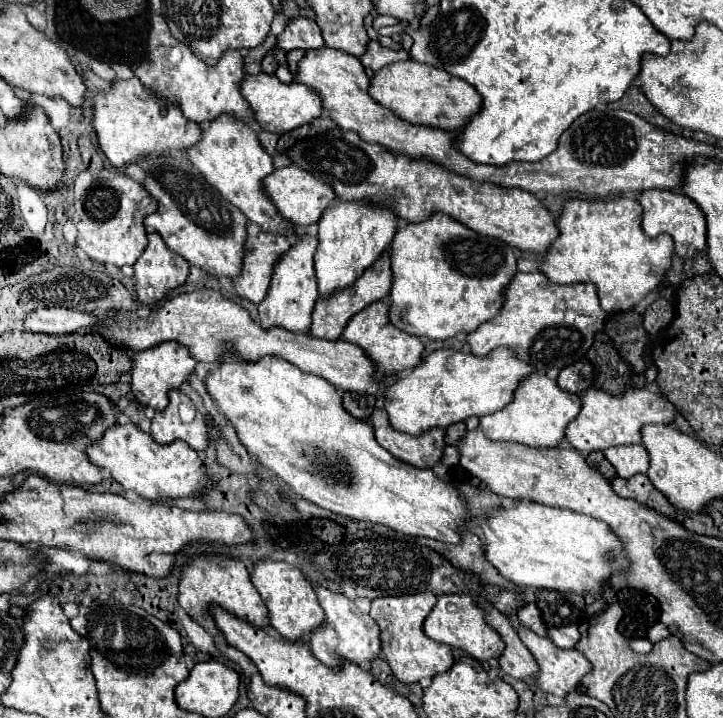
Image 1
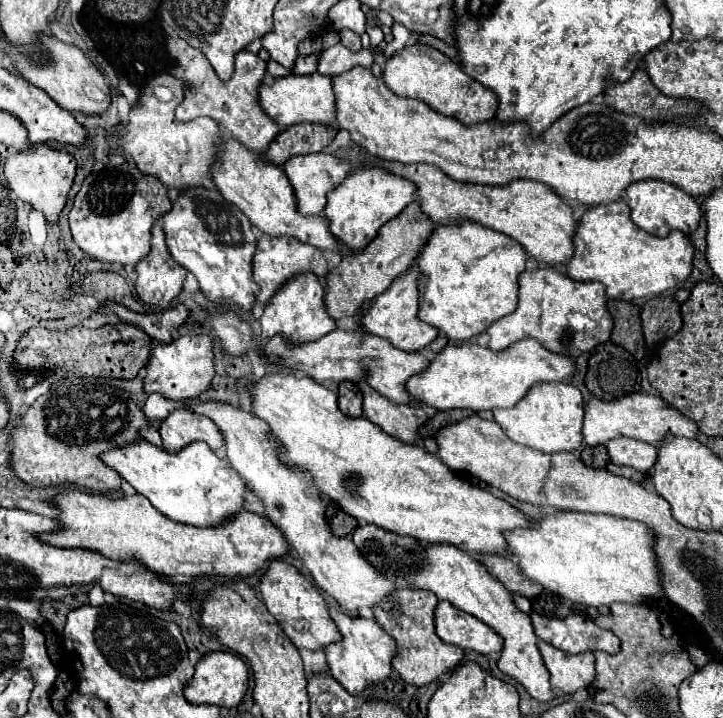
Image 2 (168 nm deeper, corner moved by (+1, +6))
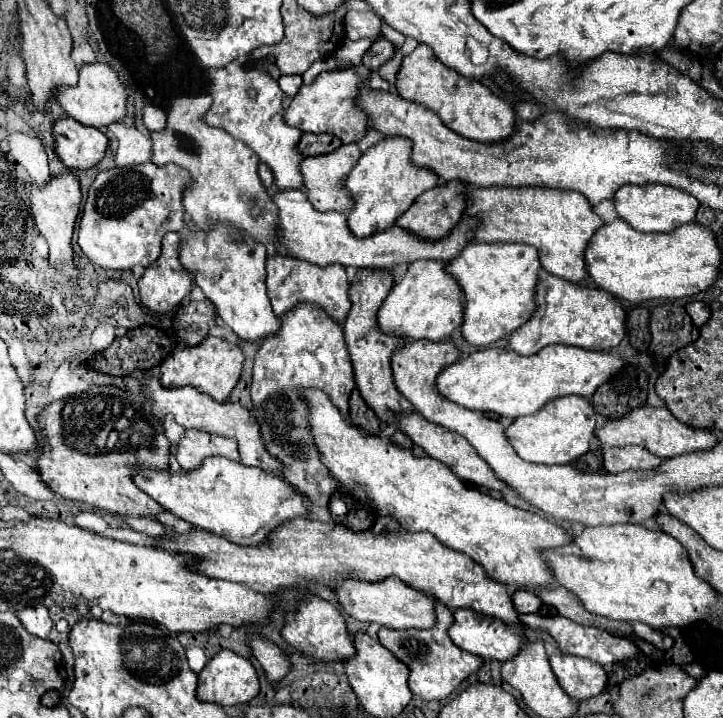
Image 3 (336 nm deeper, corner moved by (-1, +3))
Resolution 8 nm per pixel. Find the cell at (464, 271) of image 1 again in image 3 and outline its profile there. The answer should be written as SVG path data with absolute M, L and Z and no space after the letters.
M471 242L465 246L465 250L453 258L447 266L447 272L459 282L465 294L465 316L463 316L463 326L461 332L465 340L473 346L489 346L505 336L509 336L513 330L525 324L525 320L531 318L535 312L535 286L539 280L539 254L535 246L531 244L479 244Z

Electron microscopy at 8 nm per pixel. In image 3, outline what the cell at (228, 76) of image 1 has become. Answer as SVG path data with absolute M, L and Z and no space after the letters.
M237 62L227 64L219 70L207 70L211 80L209 94L213 98L213 106L205 116L205 122L217 128L227 130L233 138L247 144L261 162L265 162L273 170L275 186L279 192L283 190L303 190L303 174L299 174L299 162L303 154L299 154L299 138L303 132L299 128L287 126L283 122L283 90L277 80L273 80L265 70L247 68Z

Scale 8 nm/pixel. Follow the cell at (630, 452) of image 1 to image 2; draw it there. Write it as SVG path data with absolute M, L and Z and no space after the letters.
M629 437L611 439L609 443L605 443L605 447L609 451L609 459L613 465L627 465L627 467L633 467L641 473L649 473L651 467L655 465L655 459L657 459L655 445L635 441Z

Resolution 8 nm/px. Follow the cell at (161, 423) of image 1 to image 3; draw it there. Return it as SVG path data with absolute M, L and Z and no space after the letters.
M187 430L185 438L177 446L177 462L183 470L197 470L203 458L209 456L225 456L229 460L239 460L237 442L233 438L201 432L201 430Z

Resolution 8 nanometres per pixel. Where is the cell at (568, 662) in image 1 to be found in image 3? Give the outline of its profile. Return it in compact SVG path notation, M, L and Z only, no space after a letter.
M551 654L549 662L559 686L577 702L601 694L607 686L607 674L603 666L587 658L569 654Z

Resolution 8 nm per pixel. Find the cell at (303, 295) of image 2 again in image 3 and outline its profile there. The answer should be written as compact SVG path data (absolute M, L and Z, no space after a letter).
M299 304L281 316L281 330L275 336L269 336L255 356L251 414L261 426L267 452L287 466L287 470L283 470L283 478L301 490L313 506L327 506L331 494L339 488L339 482L335 482L327 466L323 466L319 450L315 450L315 442L311 438L309 406L301 396L301 392L309 388L323 390L339 408L343 418L349 418L349 396L355 388L355 378L343 328L335 320L331 322L319 306Z

